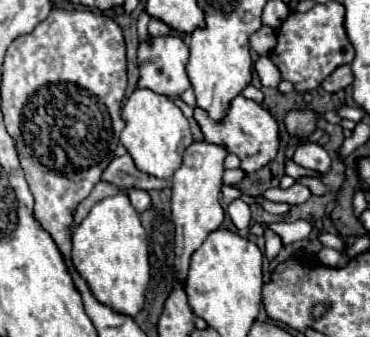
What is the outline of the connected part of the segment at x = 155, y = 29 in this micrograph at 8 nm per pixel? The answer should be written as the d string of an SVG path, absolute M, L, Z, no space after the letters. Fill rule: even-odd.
M150 19L148 33L150 33L150 37L158 37L158 35L170 35L172 31L170 31L170 27L166 23L162 23L158 19Z

